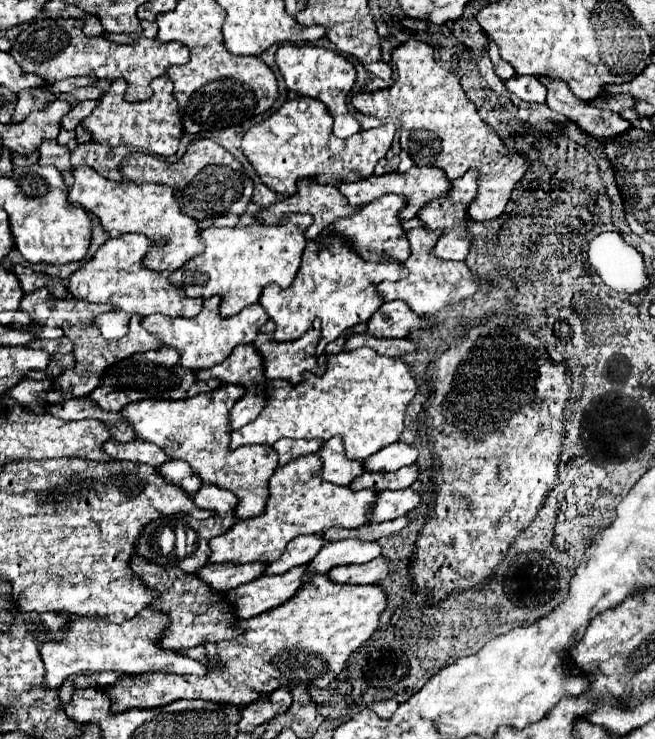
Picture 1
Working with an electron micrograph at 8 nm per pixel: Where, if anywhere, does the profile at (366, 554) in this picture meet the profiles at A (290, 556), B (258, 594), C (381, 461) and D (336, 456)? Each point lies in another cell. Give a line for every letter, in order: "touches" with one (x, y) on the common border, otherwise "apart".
A: touches (317, 553)
B: touches (305, 573)
C: apart
D: apart

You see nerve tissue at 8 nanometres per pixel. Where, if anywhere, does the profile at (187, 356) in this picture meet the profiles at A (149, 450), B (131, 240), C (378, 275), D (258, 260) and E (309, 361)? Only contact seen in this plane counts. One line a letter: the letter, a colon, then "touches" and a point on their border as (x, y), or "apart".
A: apart
B: touches (176, 316)
C: touches (264, 309)
D: touches (221, 302)
E: touches (258, 331)

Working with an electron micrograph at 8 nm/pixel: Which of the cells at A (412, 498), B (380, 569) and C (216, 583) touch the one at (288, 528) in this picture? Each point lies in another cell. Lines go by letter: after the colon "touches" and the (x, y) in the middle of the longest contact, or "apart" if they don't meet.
A: touches (372, 506)
B: apart
C: touches (238, 563)

